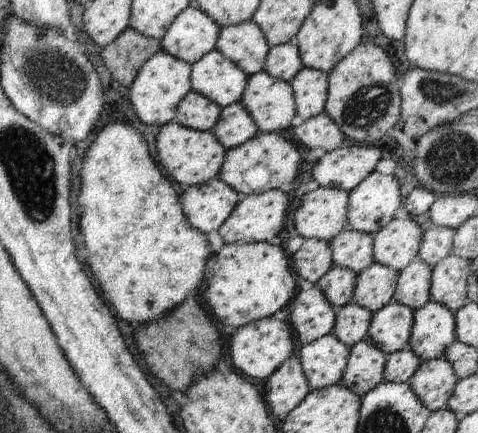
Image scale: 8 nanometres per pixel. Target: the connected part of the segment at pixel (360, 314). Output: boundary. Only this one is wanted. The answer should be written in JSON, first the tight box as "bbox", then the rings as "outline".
{"bbox":[333,302,373,347],"outline":[[[354,302],[337,309],[333,333],[349,347],[367,338],[368,327],[373,319],[373,312],[358,306]]]}

